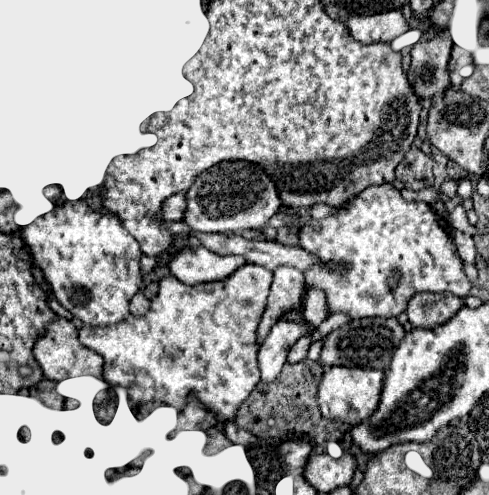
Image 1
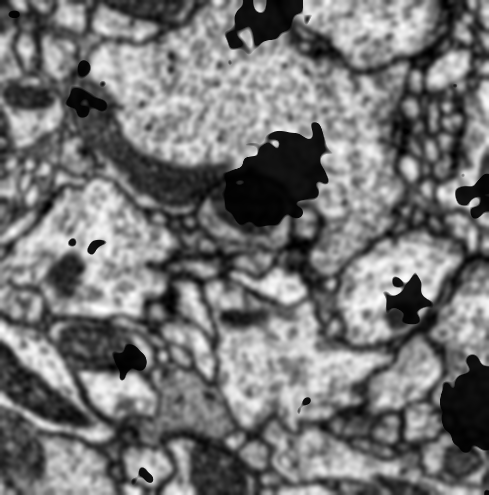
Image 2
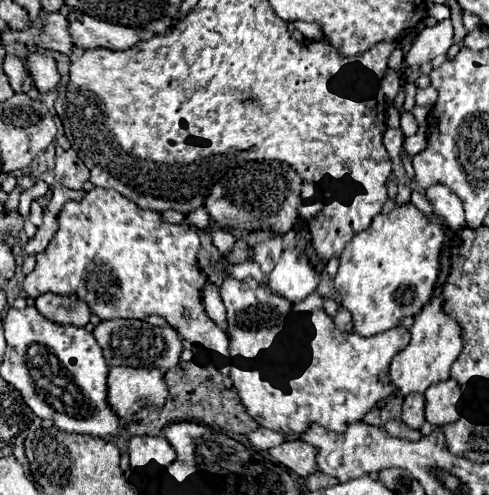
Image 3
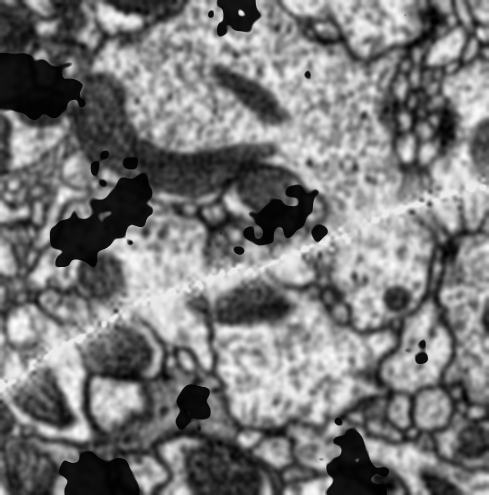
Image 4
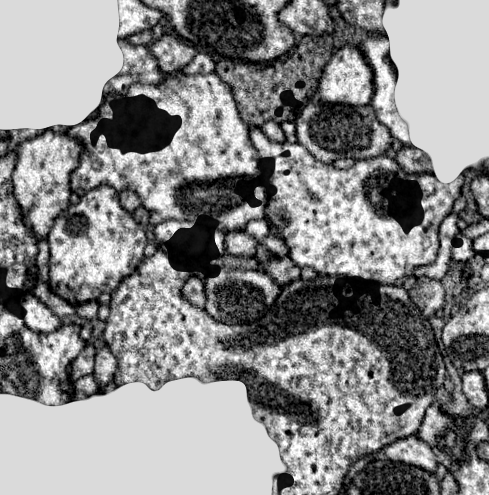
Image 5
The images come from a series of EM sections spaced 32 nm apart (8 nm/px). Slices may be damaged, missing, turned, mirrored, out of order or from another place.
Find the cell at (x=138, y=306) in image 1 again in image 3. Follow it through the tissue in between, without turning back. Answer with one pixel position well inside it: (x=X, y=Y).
(x=342, y=321)

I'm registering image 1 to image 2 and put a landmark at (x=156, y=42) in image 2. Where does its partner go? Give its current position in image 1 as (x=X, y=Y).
(x=351, y=38)

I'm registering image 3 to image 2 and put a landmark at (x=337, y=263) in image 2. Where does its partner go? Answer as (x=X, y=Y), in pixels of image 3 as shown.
(x=340, y=242)

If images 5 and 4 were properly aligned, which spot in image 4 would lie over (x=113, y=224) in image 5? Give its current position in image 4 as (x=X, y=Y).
(x=360, y=293)

